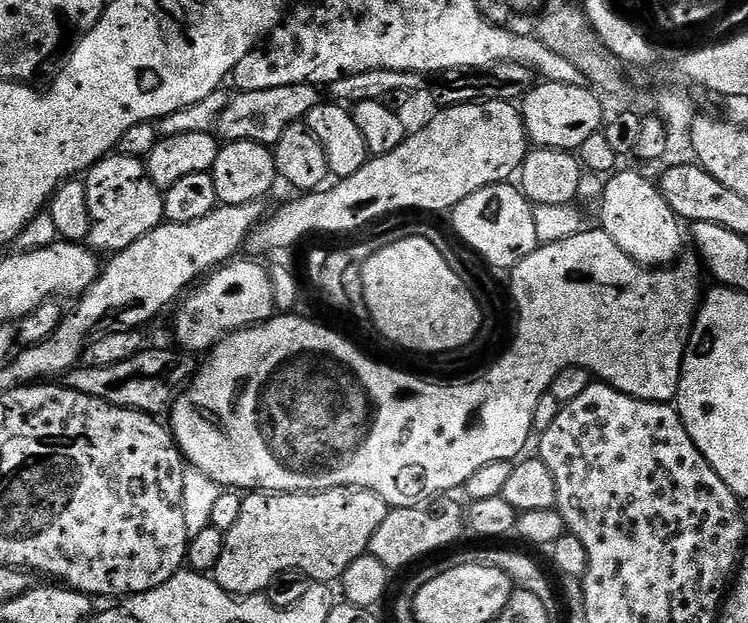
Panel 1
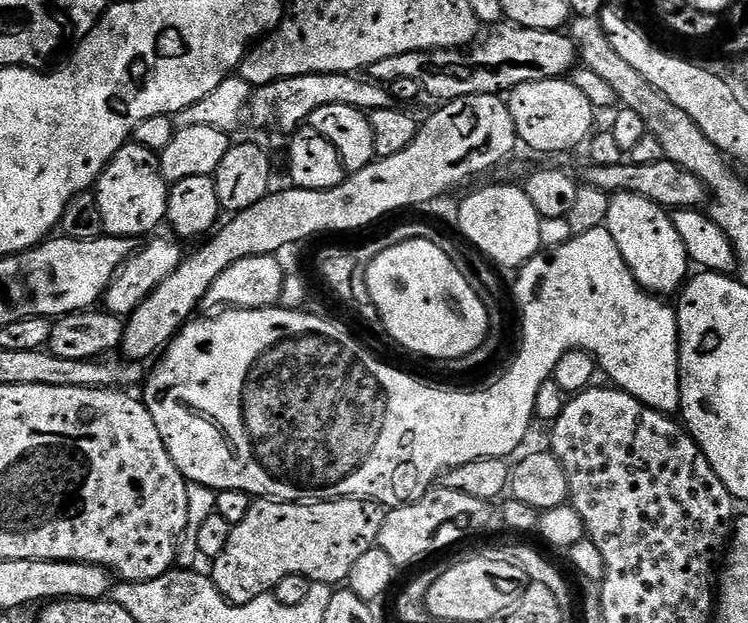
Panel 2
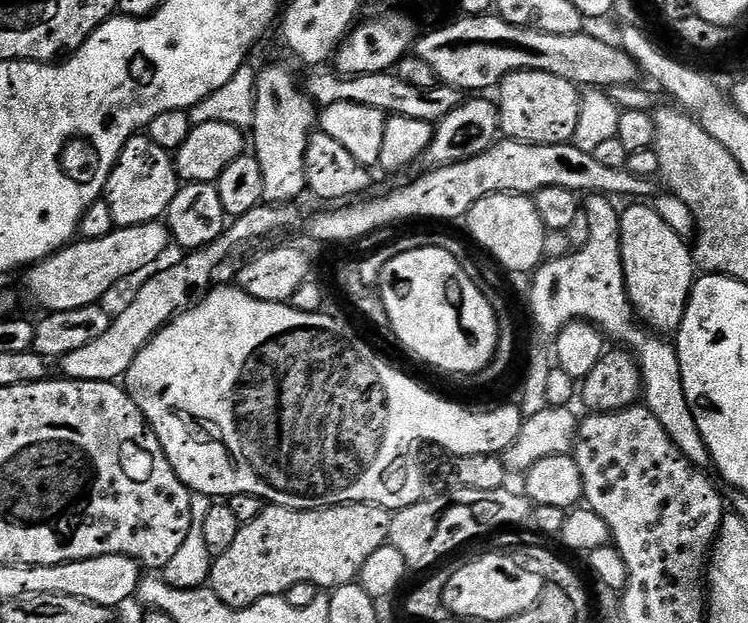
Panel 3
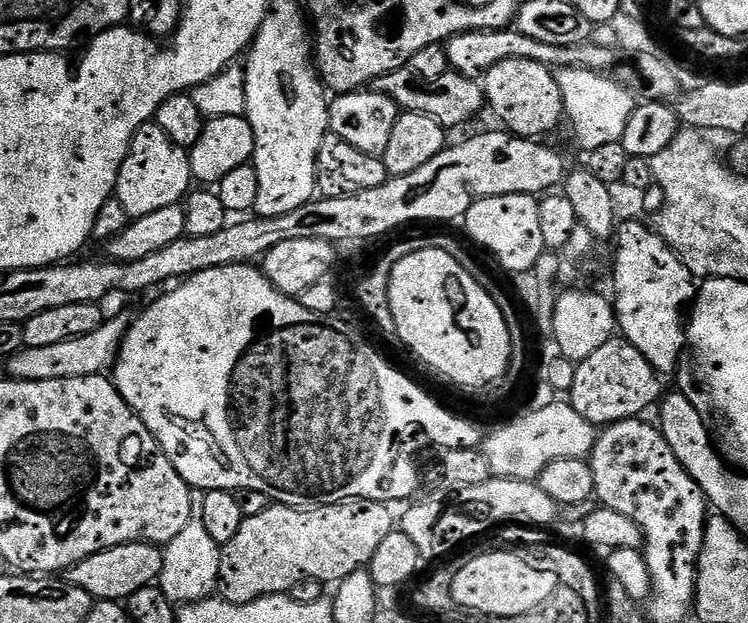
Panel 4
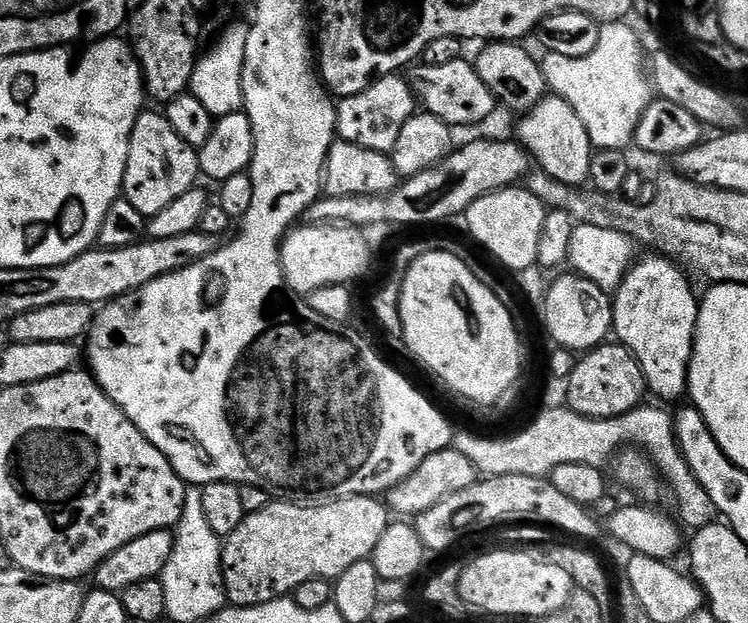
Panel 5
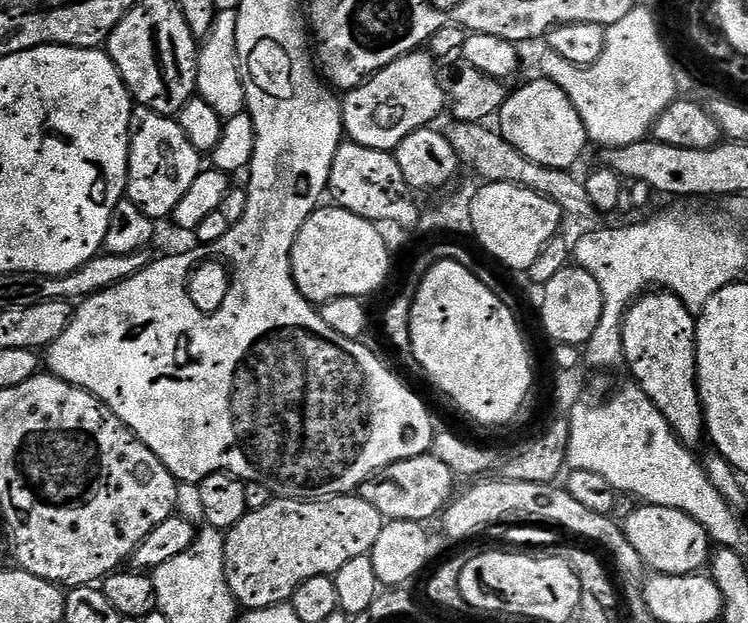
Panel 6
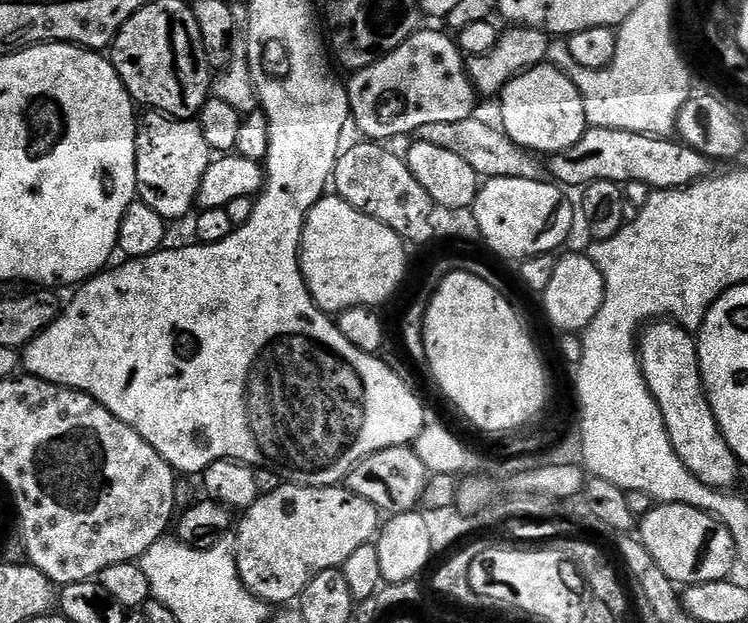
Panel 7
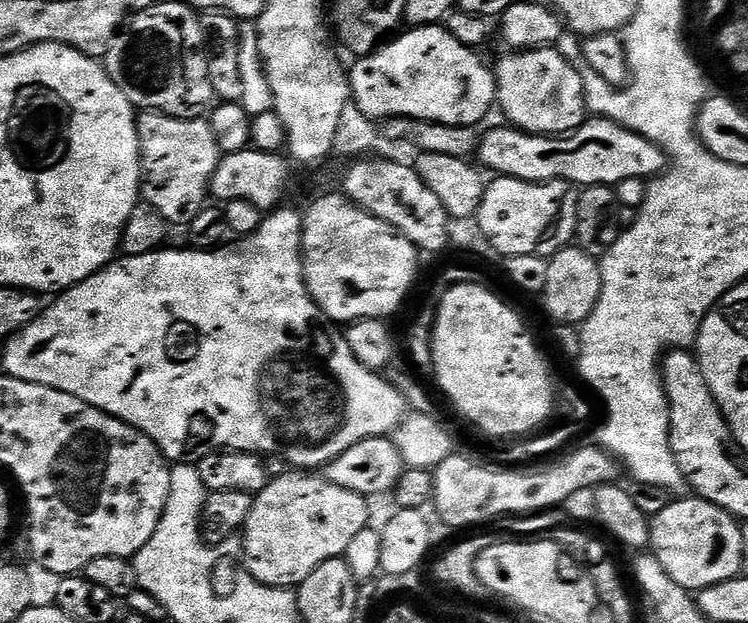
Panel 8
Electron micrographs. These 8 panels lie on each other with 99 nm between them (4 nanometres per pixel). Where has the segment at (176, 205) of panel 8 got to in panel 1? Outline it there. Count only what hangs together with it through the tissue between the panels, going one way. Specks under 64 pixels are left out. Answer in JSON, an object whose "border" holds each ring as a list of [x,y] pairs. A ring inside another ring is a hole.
{"border":[[[109,154],[89,168],[84,180],[86,202],[90,202],[90,234],[87,243],[97,253],[126,250],[138,238],[150,234],[164,219],[164,192],[148,177],[144,160]]]}

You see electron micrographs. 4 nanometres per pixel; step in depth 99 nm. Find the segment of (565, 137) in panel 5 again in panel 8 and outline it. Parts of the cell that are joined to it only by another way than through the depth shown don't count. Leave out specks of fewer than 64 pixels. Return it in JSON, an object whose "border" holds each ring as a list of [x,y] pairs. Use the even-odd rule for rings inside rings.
{"border":[[[555,47],[516,50],[494,64],[496,99],[509,125],[536,136],[563,136],[584,125],[584,76]]]}

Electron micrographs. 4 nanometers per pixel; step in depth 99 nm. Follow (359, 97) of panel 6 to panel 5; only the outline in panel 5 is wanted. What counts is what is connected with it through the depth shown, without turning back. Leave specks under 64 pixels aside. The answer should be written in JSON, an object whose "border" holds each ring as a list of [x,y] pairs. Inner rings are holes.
{"border":[[[403,75],[381,76],[372,85],[353,96],[345,96],[336,110],[336,130],[339,139],[354,146],[391,153],[402,126],[417,111],[418,101]]]}

